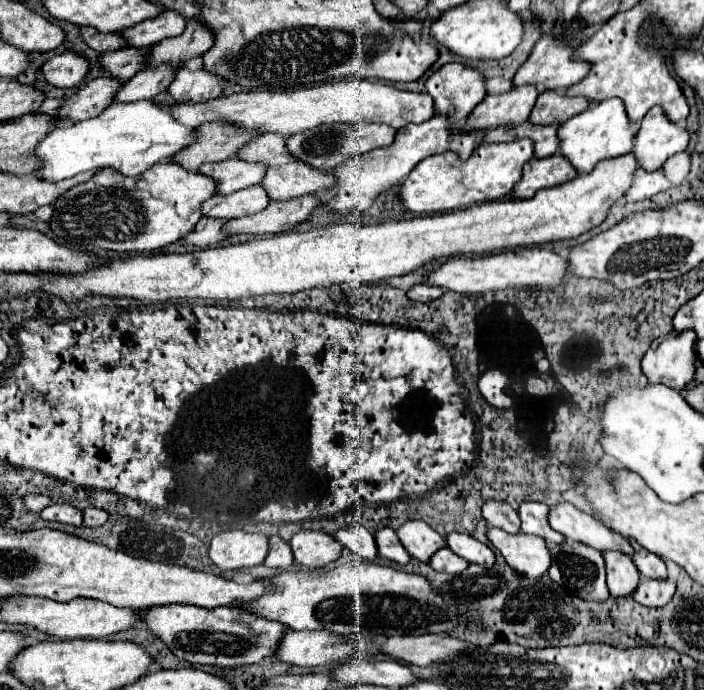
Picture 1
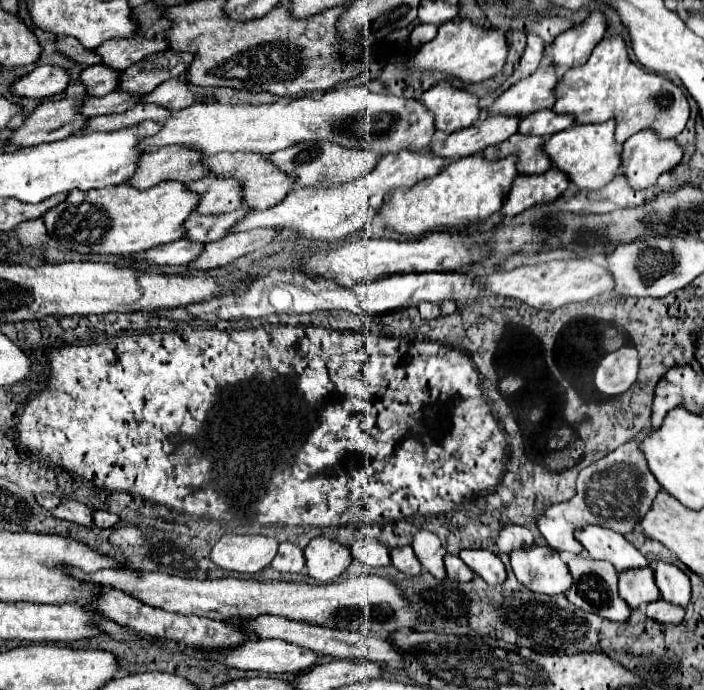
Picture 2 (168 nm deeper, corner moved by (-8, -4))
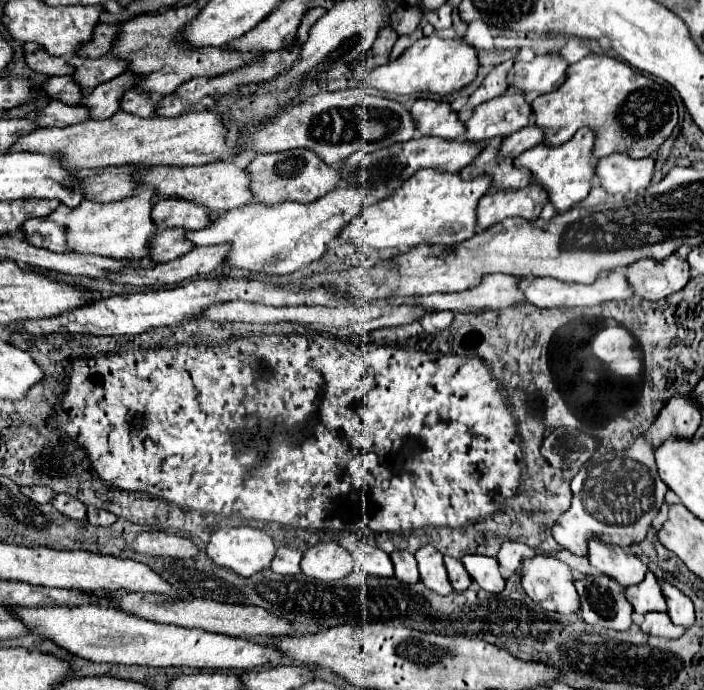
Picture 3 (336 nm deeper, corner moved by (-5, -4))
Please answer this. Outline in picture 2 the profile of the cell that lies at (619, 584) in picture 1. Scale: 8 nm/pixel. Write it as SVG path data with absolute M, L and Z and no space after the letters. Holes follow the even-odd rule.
M651 567L629 569L629 573L619 573L619 595L631 609L657 601L661 597Z

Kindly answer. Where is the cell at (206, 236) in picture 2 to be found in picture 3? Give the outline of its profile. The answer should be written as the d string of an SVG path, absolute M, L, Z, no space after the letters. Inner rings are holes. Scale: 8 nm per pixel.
M166 229L152 237L148 249L150 249L148 257L156 263L162 263L162 261L172 261L186 255L192 249L192 245L190 241L186 241L180 229Z

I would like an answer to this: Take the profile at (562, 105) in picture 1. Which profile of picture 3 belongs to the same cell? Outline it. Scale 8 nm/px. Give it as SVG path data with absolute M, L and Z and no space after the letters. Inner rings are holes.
M528 125L526 129L520 129L502 141L500 151L498 151L498 159L514 159L520 153L542 143L542 139L544 139L542 131L536 125Z

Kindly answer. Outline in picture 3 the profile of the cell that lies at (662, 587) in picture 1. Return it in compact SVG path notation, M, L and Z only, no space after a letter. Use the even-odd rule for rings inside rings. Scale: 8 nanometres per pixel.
M666 613L644 615L644 623L640 627L644 633L650 633L654 637L664 637L664 639L678 639L684 635L684 627L674 625Z

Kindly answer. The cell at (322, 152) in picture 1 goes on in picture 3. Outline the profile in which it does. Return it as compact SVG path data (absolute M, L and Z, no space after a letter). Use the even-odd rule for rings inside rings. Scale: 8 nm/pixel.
M290 149L282 153L260 153L246 167L250 175L250 189L256 203L276 205L280 201L296 201L296 203L312 203L332 191L336 183L340 183L340 171L322 163L316 153L308 149Z

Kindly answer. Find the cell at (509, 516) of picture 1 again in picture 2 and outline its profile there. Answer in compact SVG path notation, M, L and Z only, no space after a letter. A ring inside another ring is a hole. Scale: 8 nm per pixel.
M507 523L501 527L497 537L497 551L499 553L511 553L517 547L529 547L533 543L533 535L529 529L521 525Z

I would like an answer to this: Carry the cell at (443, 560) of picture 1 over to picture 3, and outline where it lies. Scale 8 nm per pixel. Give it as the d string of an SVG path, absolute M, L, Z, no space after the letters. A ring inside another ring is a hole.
M446 555L444 563L446 563L446 571L448 571L448 577L450 577L454 591L462 593L464 589L468 589L472 585L472 577L468 577L468 571L464 569L464 565L458 559Z

